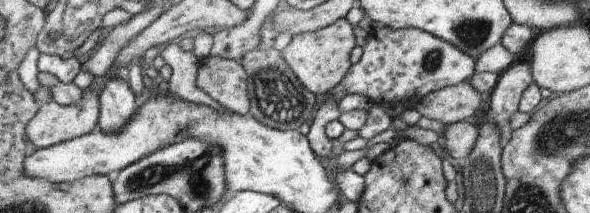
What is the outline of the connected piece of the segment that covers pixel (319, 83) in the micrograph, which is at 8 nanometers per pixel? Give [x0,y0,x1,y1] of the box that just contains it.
[279,19,354,97]

